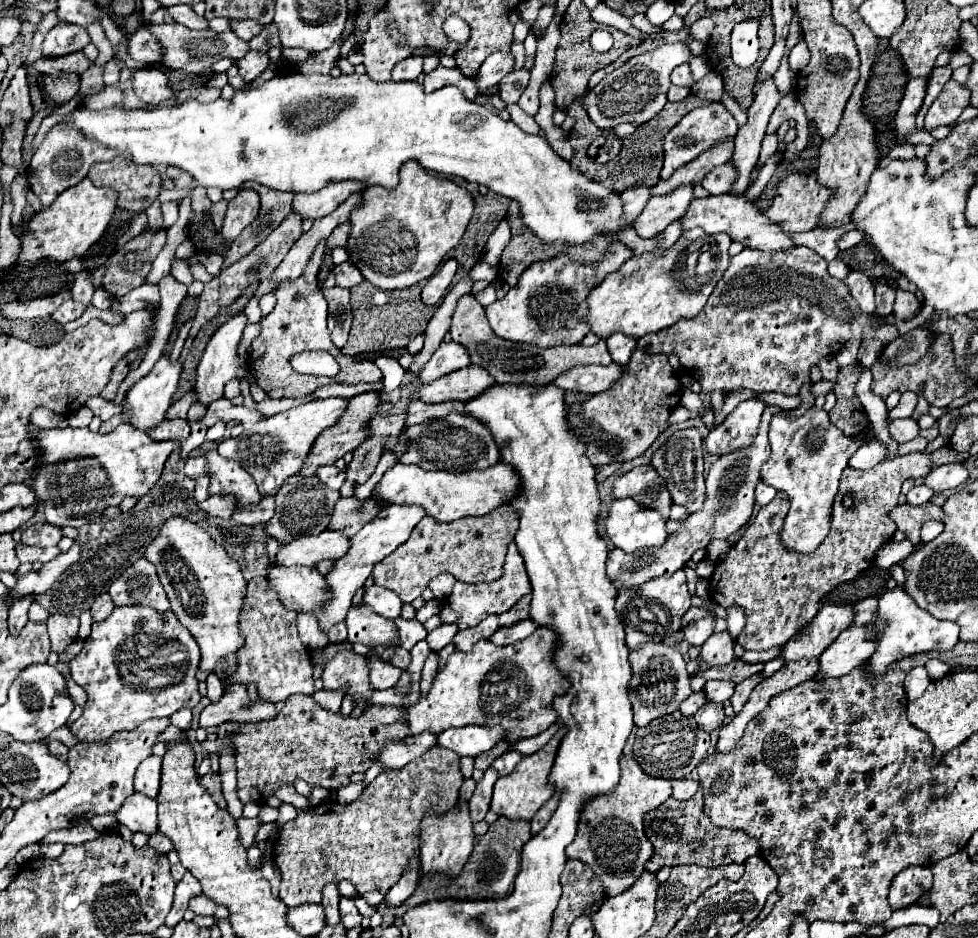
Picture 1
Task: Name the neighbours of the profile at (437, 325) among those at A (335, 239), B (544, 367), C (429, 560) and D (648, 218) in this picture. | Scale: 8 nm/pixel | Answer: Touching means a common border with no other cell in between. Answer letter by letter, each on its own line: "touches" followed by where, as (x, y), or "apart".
A: apart
B: touches (455, 307)
C: apart
D: apart

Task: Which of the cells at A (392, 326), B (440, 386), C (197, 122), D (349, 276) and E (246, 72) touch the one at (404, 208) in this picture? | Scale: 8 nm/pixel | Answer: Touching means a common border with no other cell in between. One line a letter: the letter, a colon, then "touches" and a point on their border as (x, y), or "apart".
A: touches (387, 289)
B: apart
C: touches (399, 171)
D: touches (357, 268)
E: apart

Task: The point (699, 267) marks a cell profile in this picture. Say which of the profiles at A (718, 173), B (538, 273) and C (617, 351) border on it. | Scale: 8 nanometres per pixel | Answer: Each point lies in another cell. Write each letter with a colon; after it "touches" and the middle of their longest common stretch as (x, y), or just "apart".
A: apart
B: touches (597, 285)
C: touches (622, 333)

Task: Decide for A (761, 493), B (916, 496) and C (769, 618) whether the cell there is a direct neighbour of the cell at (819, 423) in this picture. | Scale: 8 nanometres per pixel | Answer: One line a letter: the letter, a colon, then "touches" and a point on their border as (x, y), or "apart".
A: touches (768, 485)
B: apart
C: touches (789, 509)

